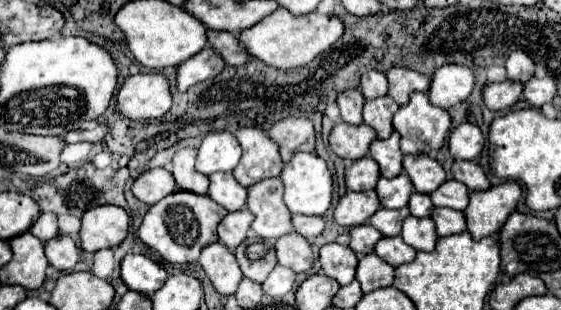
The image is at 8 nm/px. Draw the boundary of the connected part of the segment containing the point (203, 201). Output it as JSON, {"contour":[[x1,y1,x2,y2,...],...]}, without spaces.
{"contour":[[174,192,164,196,154,206,150,206,150,210,146,212,138,228,138,238,146,246,160,252,160,256,166,262,172,262,172,264,196,262,204,246,218,242,216,226,226,214,228,210,216,204,214,200,210,200,208,196,198,196,194,192]]}

